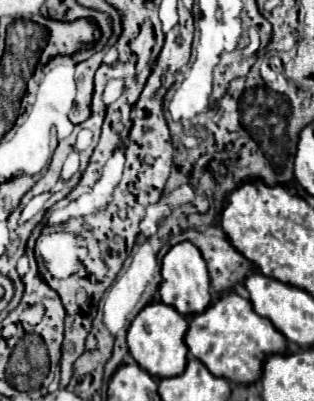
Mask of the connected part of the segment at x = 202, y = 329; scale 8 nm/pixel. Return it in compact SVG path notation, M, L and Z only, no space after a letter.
M234 291L222 295L204 313L192 317L186 345L190 353L210 369L210 373L240 385L250 385L262 377L262 365L266 357L274 353L284 355L288 351L286 337L274 329L272 321L254 313L252 303Z

